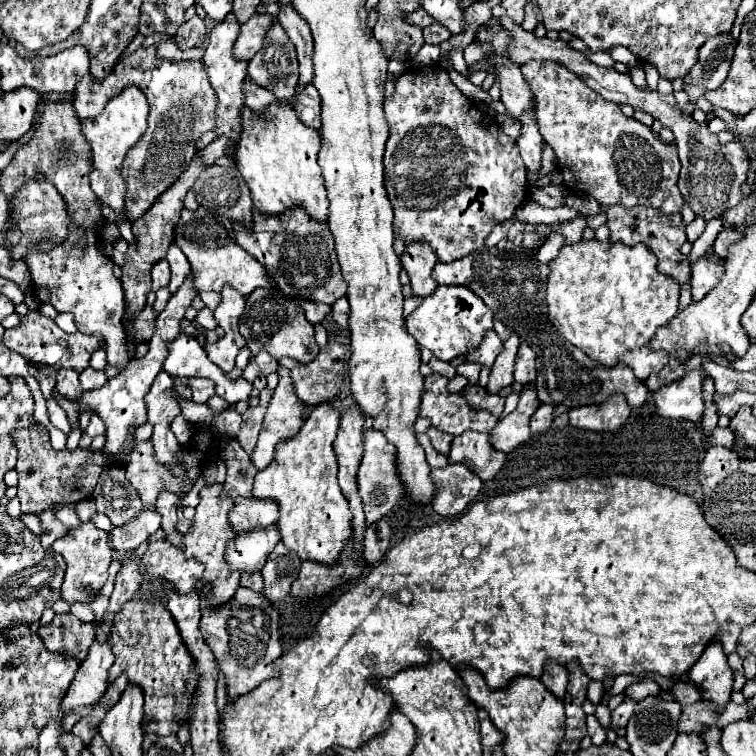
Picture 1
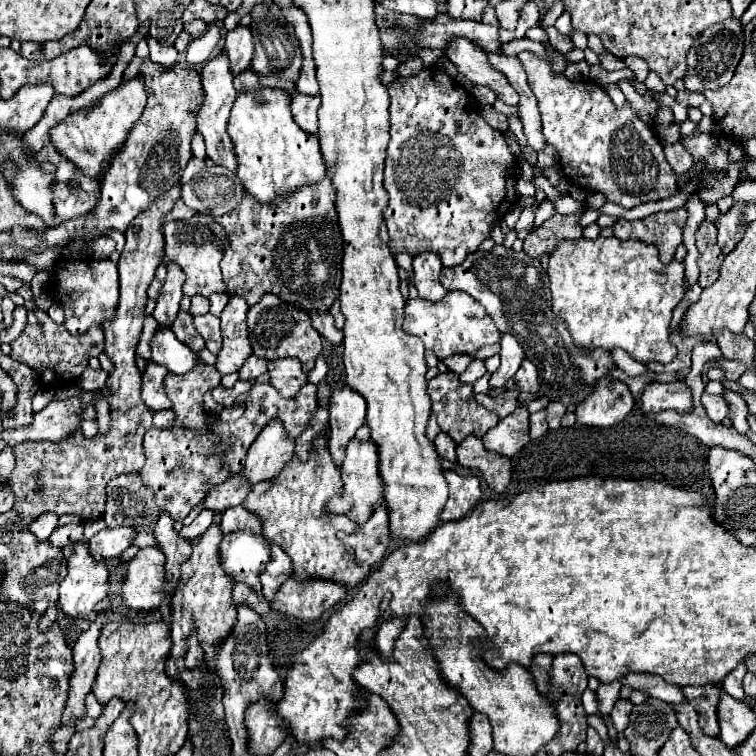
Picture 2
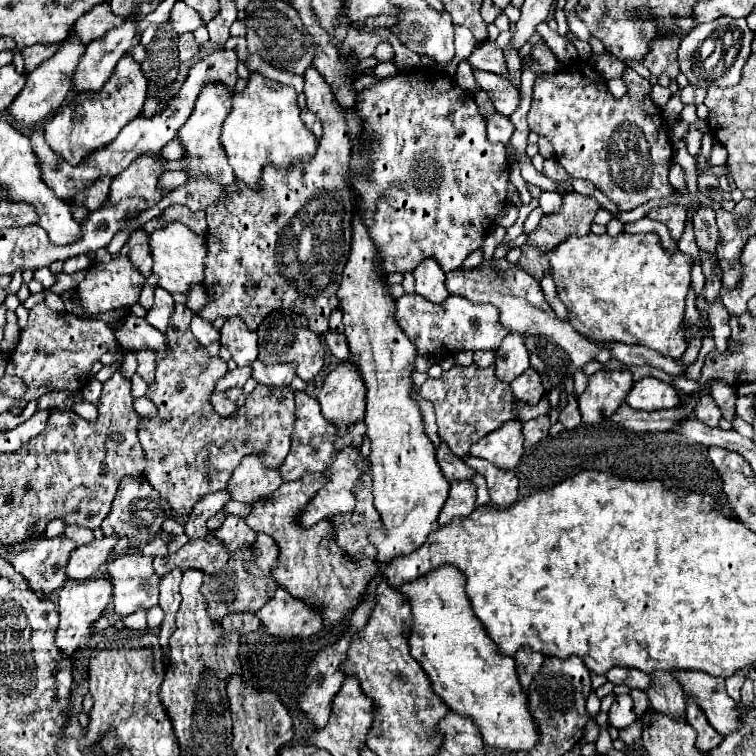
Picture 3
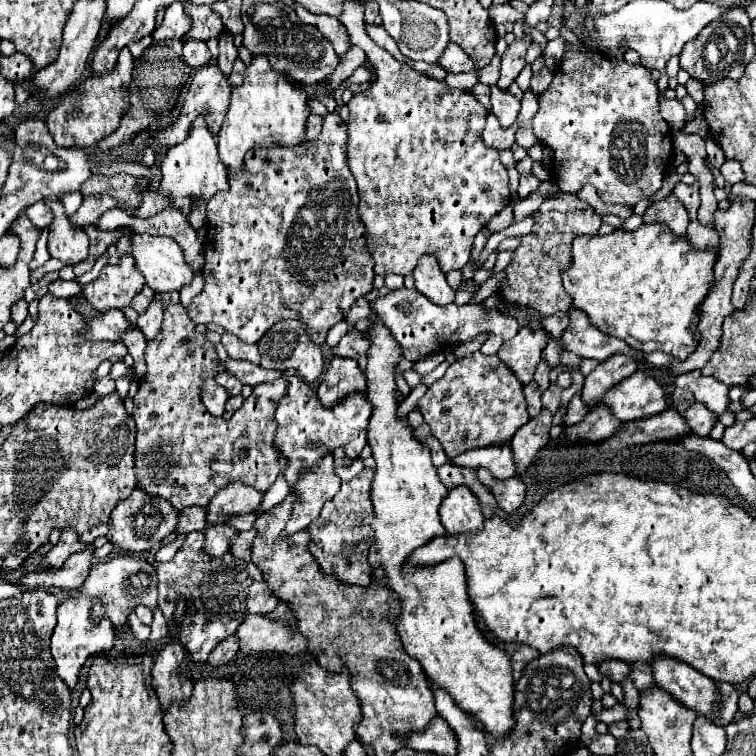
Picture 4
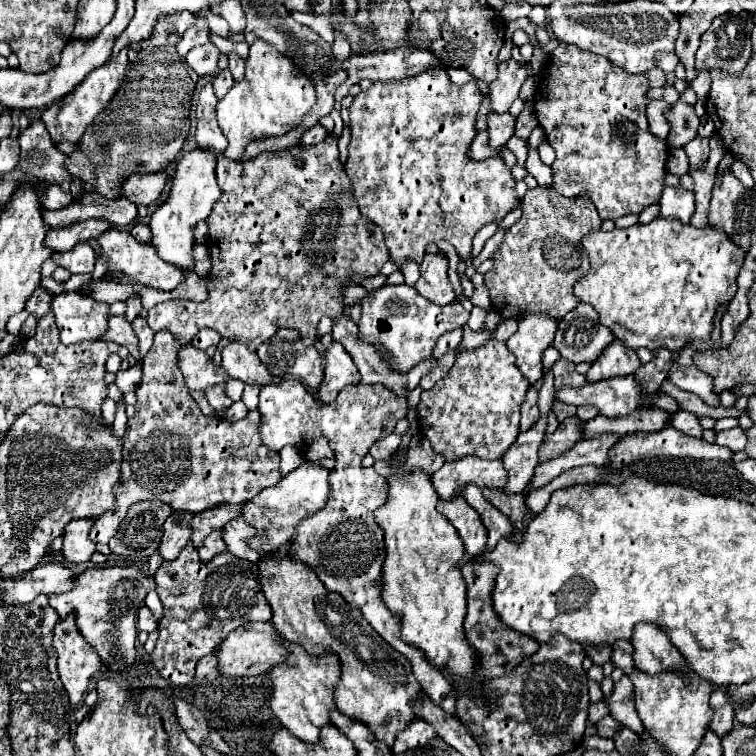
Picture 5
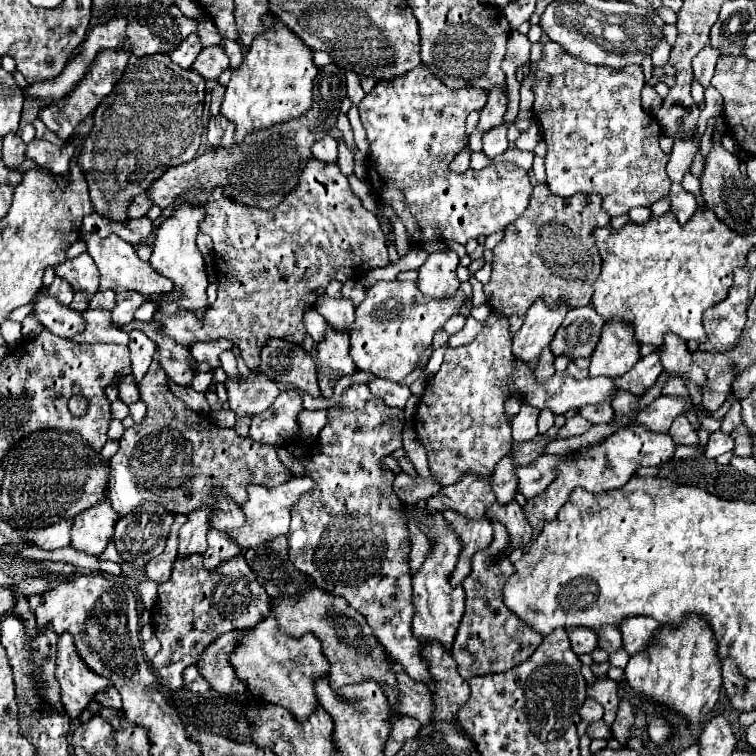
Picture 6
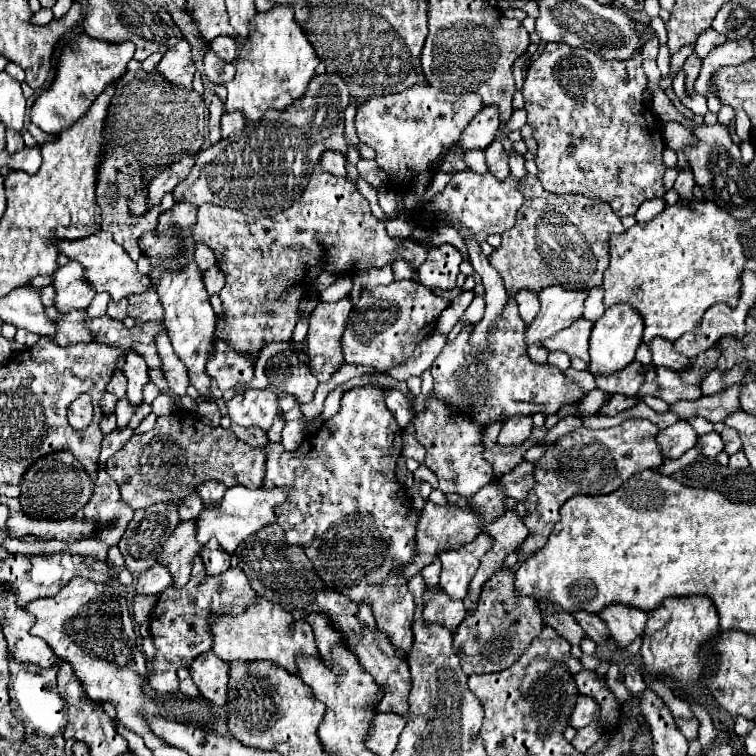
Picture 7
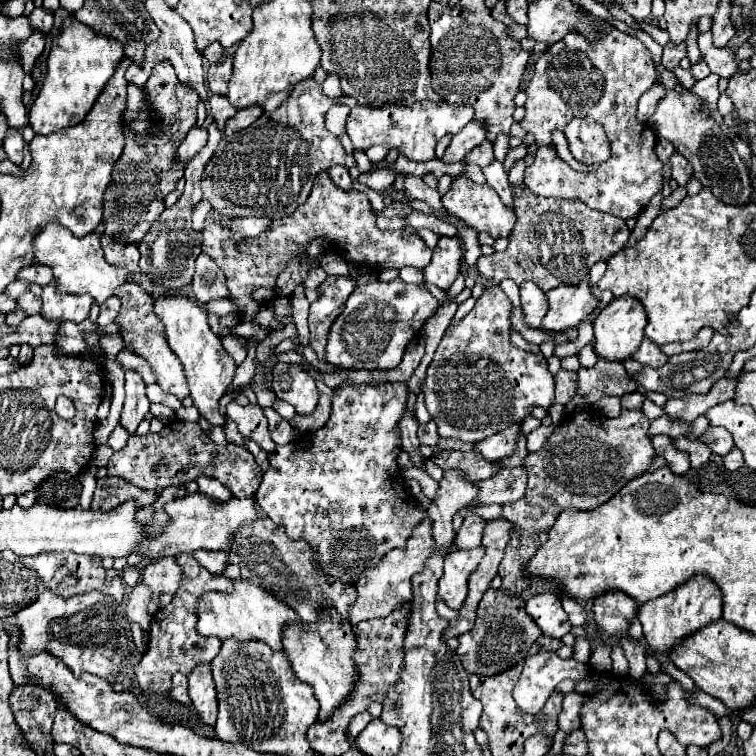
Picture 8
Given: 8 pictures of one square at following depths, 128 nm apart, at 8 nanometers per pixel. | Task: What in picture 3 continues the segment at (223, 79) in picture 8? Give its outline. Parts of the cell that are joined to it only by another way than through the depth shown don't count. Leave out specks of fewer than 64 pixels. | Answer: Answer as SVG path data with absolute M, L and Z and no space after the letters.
M182 34L178 40L178 50L180 50L180 60L190 60L198 54L198 44L194 42L192 34Z

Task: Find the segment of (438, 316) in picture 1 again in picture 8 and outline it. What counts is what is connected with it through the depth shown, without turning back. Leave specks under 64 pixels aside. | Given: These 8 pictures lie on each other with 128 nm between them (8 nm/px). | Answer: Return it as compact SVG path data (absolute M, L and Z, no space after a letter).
M400 278L392 282L372 282L356 286L344 312L330 328L326 360L342 368L392 370L402 362L408 344L422 332L426 320L438 310L438 300L424 288L406 284Z

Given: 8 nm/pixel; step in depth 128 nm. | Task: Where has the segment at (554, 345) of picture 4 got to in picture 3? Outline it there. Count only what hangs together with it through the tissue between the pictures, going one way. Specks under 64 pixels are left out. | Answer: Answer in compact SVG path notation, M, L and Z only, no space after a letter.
M488 258L482 260L480 266L470 270L452 270L446 274L444 280L450 294L458 294L468 298L474 304L492 304L498 308L500 324L508 328L510 332L522 334L524 344L530 352L530 364L532 368L546 376L552 388L564 388L568 378L574 378L578 370L582 370L588 362L596 360L600 346L596 342L590 342L588 338L580 336L570 322L558 318L554 310L544 300L544 294L540 290L540 284L536 278L532 278L528 272L520 268L518 262L508 262L508 258Z

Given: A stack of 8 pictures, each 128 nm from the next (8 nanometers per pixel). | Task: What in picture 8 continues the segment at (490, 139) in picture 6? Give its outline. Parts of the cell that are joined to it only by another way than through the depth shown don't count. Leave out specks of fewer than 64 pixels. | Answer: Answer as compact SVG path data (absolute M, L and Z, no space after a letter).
M492 160L492 164L488 164L488 168L482 168L486 182L498 192L498 196L504 200L504 204L512 206L512 192L510 192L510 184L508 184L508 172L504 162L500 160Z

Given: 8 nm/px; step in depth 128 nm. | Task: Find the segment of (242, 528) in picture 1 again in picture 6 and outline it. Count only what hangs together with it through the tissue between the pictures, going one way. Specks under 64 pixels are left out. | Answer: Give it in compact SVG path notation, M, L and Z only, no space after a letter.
M210 530L208 532L208 550L204 552L204 568L212 570L224 560L230 560L232 556L238 554L238 546L232 544L232 538L226 532L220 530Z

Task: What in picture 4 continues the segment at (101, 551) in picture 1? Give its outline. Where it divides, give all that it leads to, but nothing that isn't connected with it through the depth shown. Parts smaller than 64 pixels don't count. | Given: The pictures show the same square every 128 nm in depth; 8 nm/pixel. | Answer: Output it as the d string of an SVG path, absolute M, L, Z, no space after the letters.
M66 598L58 606L58 624L50 638L50 648L52 648L52 658L56 662L56 672L68 684L68 688L76 686L78 672L88 656L104 654L112 648L114 636L116 636L114 628L112 624L108 624L108 620L100 620L100 624L92 624L92 600Z

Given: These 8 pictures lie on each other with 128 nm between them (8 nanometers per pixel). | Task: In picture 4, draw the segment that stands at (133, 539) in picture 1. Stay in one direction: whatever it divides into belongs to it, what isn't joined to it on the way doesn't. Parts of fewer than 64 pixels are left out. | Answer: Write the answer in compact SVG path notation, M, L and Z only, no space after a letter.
M86 546L86 550L72 554L60 570L46 568L38 572L30 572L28 576L22 576L18 584L24 590L36 590L36 588L80 588L84 580L88 578L88 572L94 562L94 546Z

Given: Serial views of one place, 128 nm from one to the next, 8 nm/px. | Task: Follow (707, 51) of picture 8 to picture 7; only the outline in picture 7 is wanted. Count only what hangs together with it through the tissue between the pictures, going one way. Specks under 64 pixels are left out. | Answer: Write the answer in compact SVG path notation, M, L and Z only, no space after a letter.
M740 38L740 40L730 40L718 48L714 48L702 61L702 70L696 80L696 92L706 97L708 109L718 113L721 108L721 101L709 91L708 80L712 72L721 66L737 66L750 60L754 56L754 44L750 38Z

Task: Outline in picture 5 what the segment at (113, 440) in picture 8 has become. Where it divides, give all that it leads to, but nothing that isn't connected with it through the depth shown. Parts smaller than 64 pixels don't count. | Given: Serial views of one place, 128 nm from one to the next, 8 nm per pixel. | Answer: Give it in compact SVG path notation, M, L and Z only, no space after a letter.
M134 364L126 370L118 370L116 372L116 386L120 388L120 392L134 392L140 384L140 378L142 378L142 366L140 364Z

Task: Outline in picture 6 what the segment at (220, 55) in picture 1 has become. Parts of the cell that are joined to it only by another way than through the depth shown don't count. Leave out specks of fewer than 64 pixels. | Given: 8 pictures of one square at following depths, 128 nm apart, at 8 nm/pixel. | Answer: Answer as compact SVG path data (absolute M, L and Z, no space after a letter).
M182 200L168 218L164 218L160 222L160 226L154 230L156 238L154 238L154 250L150 256L152 266L164 274L166 278L170 278L174 282L174 290L180 290L184 294L182 300L172 302L172 304L162 304L160 310L174 314L180 308L192 310L198 316L202 316L202 312L206 310L208 302L206 302L206 286L208 286L208 278L206 278L206 268L204 268L204 258L200 256L200 250L196 248L196 234L200 232L200 220L204 220L204 206L202 204L192 204L188 200Z

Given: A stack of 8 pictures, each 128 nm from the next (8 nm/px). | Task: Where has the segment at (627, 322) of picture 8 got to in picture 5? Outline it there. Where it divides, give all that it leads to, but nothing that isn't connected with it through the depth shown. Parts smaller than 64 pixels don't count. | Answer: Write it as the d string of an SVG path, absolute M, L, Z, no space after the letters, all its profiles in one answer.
M614 340L600 356L598 360L592 362L592 368L586 374L586 380L592 382L600 382L600 380L608 380L608 378L616 378L616 376L628 376L634 374L640 366L640 360L636 356L636 352L628 346L624 346L622 340Z

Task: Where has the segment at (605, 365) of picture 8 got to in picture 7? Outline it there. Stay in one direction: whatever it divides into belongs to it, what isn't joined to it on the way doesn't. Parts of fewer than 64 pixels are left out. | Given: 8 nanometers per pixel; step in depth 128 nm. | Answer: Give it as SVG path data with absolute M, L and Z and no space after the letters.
M636 360L616 374L596 378L598 388L608 390L612 394L626 394L626 396L636 396L642 384L644 384L644 366Z

